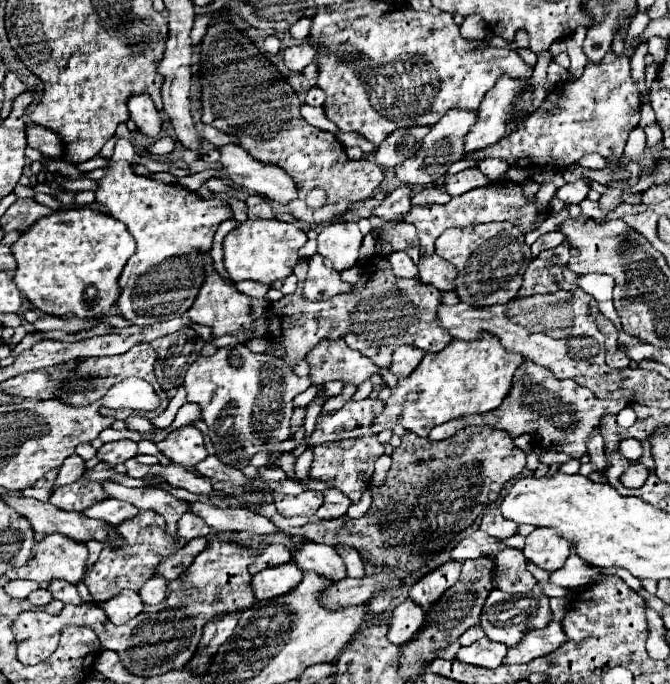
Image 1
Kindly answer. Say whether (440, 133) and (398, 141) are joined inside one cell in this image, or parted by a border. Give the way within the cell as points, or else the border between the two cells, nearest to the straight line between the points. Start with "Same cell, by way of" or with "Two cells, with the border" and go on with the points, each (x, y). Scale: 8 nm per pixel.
Two cells, with the border (393, 169), (418, 152), (418, 149), (422, 146), (423, 138), (430, 132), (430, 126)

